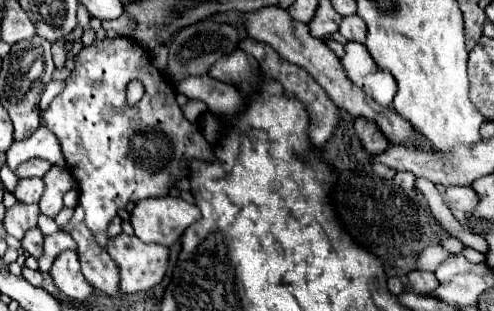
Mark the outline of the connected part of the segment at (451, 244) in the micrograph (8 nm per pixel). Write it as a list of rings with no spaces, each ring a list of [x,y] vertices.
[[[441,234],[444,236],[440,236],[440,245],[453,254],[461,253],[462,249],[464,248],[464,244],[457,238],[448,236],[445,234]]]

